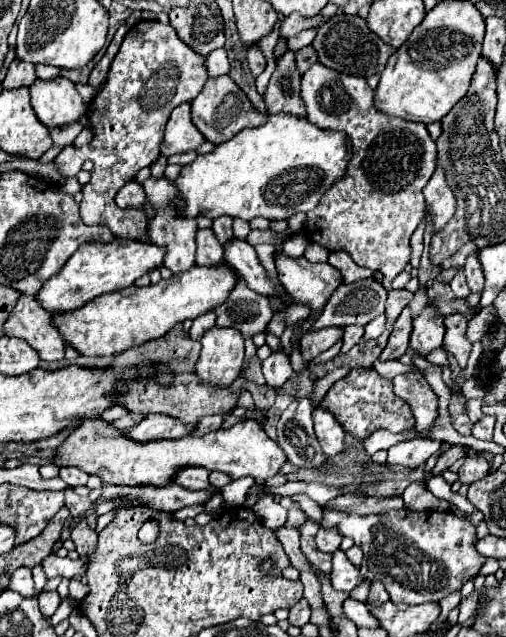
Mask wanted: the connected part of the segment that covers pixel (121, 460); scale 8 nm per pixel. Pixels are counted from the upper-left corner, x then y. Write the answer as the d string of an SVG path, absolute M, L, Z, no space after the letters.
M243 419L231 429L219 429L203 437L163 439L149 443L135 443L113 429L107 421L83 421L69 439L57 449L55 463L59 467L75 465L89 475L99 475L105 485L167 485L171 477L185 465L199 465L207 471L223 471L231 479L253 477L263 483L279 475L281 465L287 461L283 449L263 431L259 421Z

